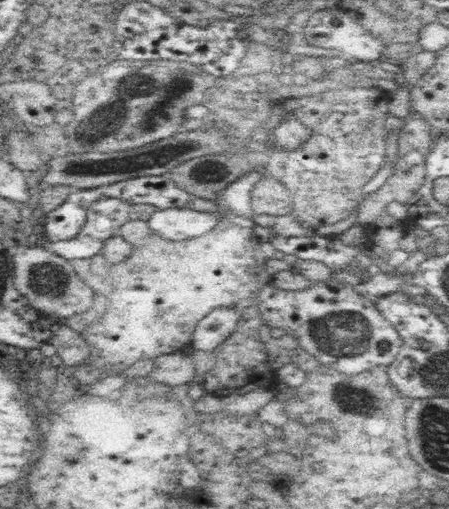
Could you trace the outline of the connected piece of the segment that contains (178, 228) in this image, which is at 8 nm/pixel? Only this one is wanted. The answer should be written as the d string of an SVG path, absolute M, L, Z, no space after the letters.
M158 210L150 216L147 221L148 227L152 228L154 234L170 240L182 240L202 236L210 232L216 222L219 222L218 214L208 212L194 212L194 210Z

